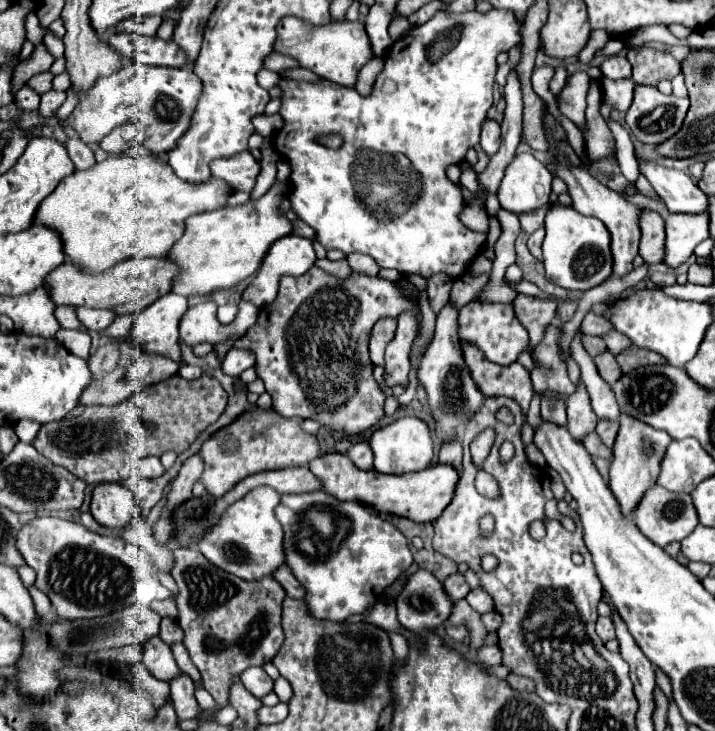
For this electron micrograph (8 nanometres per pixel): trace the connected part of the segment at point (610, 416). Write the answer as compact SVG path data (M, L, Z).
M582 332L574 334L574 338L570 342L570 354L582 370L582 380L588 388L592 408L600 420L616 420L620 416L620 406L616 404L616 396L612 396L612 386L604 384L604 380L600 380L600 376L598 376L600 372L596 372L594 358L588 356L588 352L584 352L584 344L580 344L580 336L584 336L584 334Z

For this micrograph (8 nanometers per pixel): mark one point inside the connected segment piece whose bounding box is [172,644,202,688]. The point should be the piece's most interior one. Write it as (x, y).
(180, 653)

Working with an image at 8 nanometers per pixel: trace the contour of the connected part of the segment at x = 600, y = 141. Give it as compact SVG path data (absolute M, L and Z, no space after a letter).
M592 80L588 90L588 108L586 108L588 130L584 132L584 142L586 142L586 154L594 162L598 162L606 154L614 154L614 138L610 128L606 126L606 120L600 116L600 104L602 104L600 82Z

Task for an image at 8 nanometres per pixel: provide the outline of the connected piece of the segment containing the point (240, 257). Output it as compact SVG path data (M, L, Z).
M276 180L272 184L272 188L256 202L246 202L236 208L224 206L224 208L218 208L212 212L190 216L186 220L184 234L180 236L180 240L176 240L172 244L172 248L166 254L166 258L178 266L178 274L172 280L172 290L176 290L176 294L186 296L186 298L188 296L210 296L216 290L230 290L236 284L240 284L244 278L254 274L258 264L266 256L268 248L272 246L272 242L276 242L280 236L290 234L290 230L292 230L290 220L278 212L278 206L280 206L280 200L284 198L284 194L286 194L286 182Z

